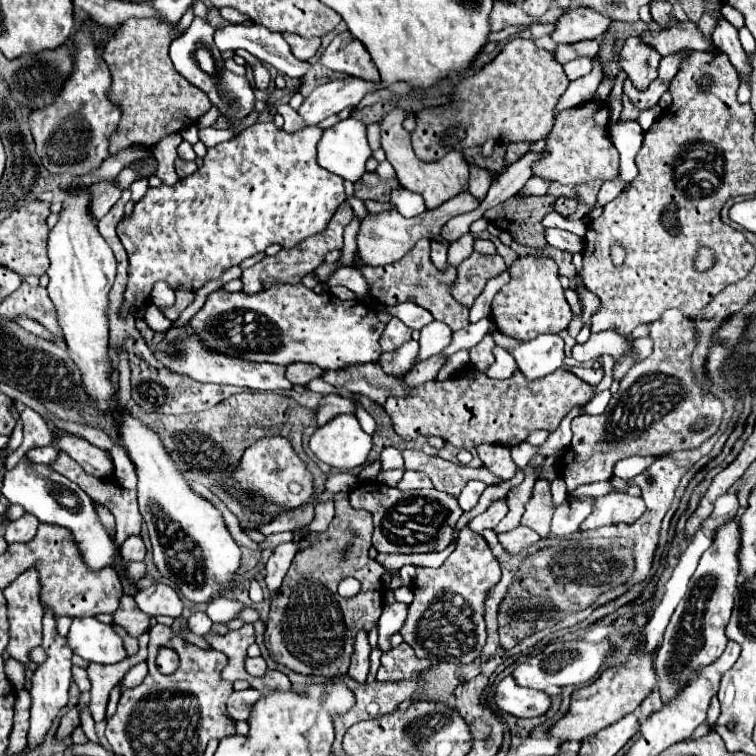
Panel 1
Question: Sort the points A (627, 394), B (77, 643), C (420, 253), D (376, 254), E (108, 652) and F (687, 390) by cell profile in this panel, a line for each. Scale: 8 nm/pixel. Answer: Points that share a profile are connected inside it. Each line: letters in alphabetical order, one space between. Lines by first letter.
A F
B E
C
D

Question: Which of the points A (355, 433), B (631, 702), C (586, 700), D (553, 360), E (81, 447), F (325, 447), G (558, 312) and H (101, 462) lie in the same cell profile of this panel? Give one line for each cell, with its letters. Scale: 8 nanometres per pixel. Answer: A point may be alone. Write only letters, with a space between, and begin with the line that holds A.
A F
B C
D
E H
G

